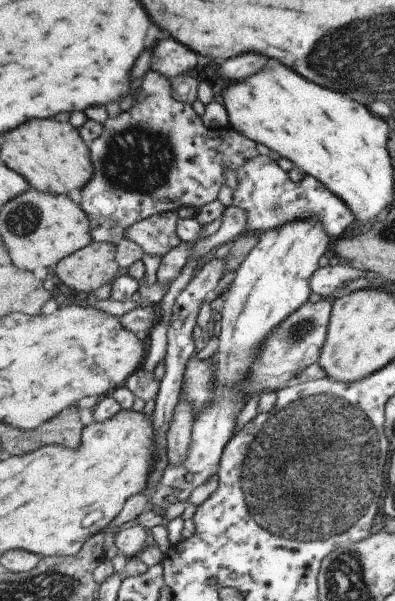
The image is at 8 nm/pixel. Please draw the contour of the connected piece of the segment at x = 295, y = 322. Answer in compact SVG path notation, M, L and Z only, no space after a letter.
M319 299L316 302L306 302L293 312L269 338L263 342L261 356L251 368L251 376L247 382L247 401L255 394L262 394L267 390L279 392L285 387L289 387L292 381L296 381L295 376L299 376L305 368L312 364L319 363L321 351L327 342L327 335L331 324L331 317L334 315L334 301Z

